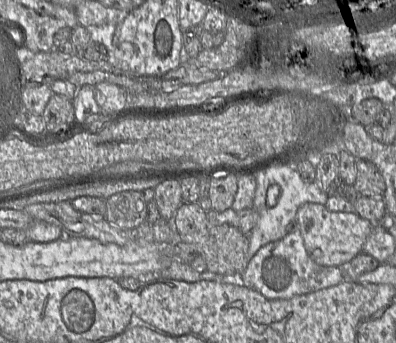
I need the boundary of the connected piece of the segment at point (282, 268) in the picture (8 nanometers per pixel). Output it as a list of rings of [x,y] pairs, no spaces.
[[[295,226],[282,239],[261,247],[242,273],[243,285],[267,299],[290,299],[332,287],[345,280],[344,270],[335,266],[321,266],[308,255],[300,230]]]

